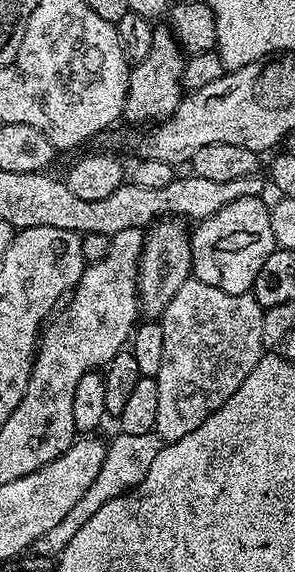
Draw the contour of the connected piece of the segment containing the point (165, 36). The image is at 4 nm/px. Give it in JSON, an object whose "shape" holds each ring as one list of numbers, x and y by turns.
{"shape":[[157,25,153,32,150,52,141,62,131,67,128,75,128,91,124,105,124,118,132,122,152,122,159,124,171,116,178,108,184,88,184,64,186,55,180,43,167,25]]}

